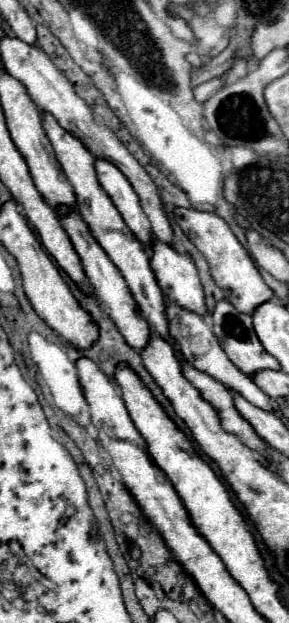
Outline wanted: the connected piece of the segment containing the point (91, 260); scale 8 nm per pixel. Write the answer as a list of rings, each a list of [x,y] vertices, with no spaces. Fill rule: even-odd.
[[[72,211],[72,215],[68,215],[68,219],[60,219],[64,231],[68,233],[76,253],[80,255],[80,261],[84,265],[86,277],[94,289],[96,299],[106,307],[110,319],[116,323],[118,331],[124,335],[124,339],[128,341],[128,345],[132,345],[134,349],[142,349],[148,343],[150,337],[150,325],[146,323],[146,319],[136,311],[136,303],[132,293],[128,291],[128,285],[124,281],[124,277],[120,275],[120,271],[116,269],[116,265],[110,261],[110,257],[104,253],[104,249],[96,243],[96,239],[92,239],[92,233],[88,231],[88,225],[84,223],[82,215],[78,211]]]

